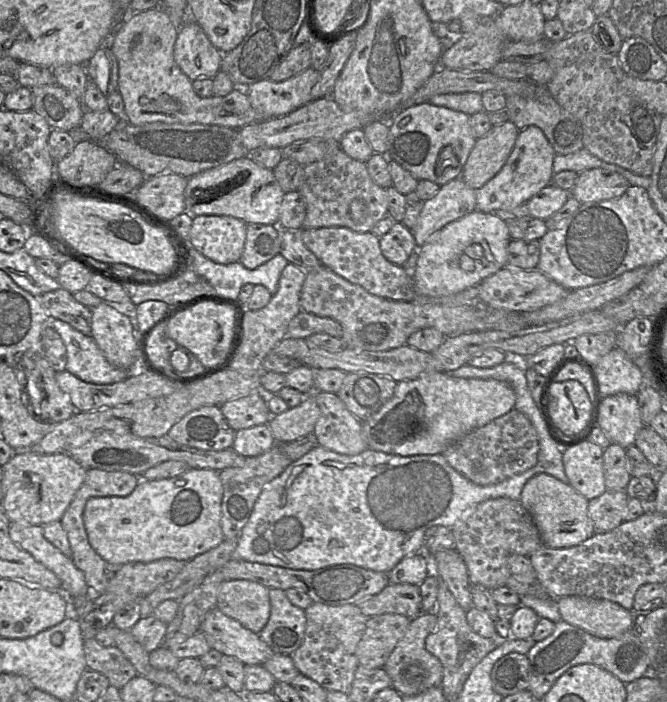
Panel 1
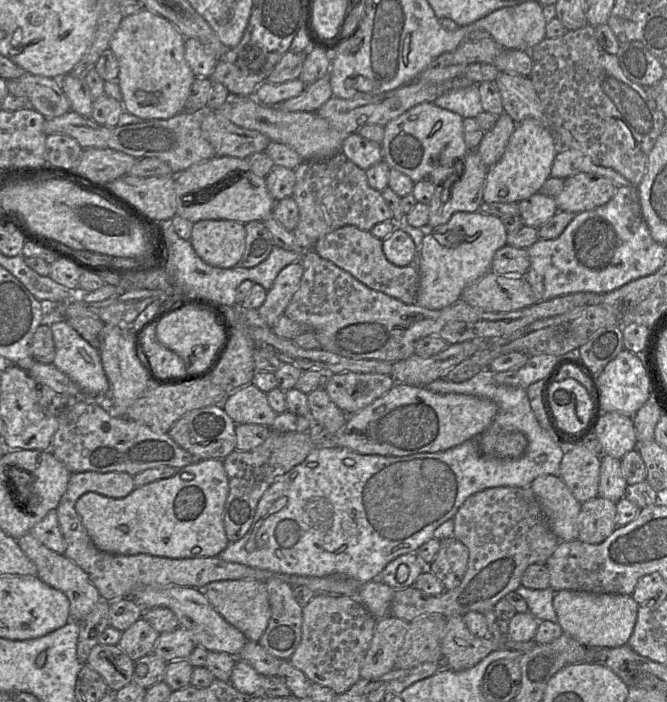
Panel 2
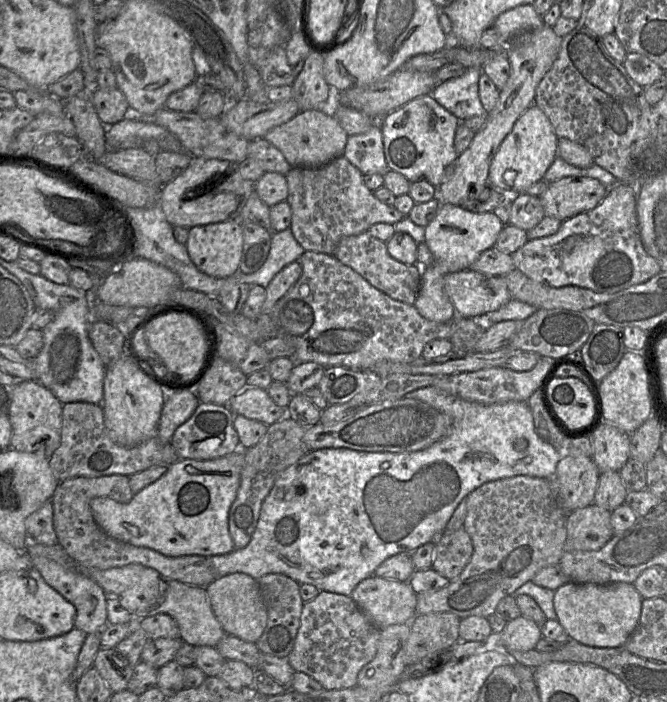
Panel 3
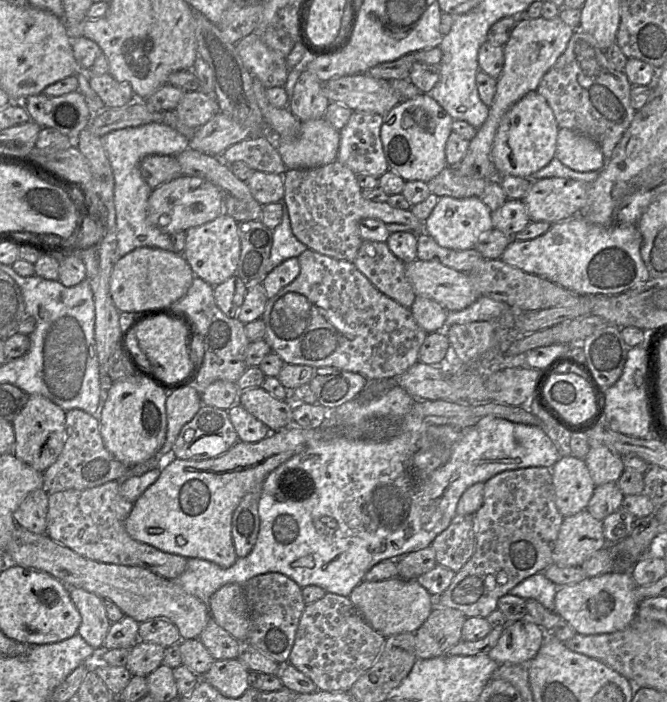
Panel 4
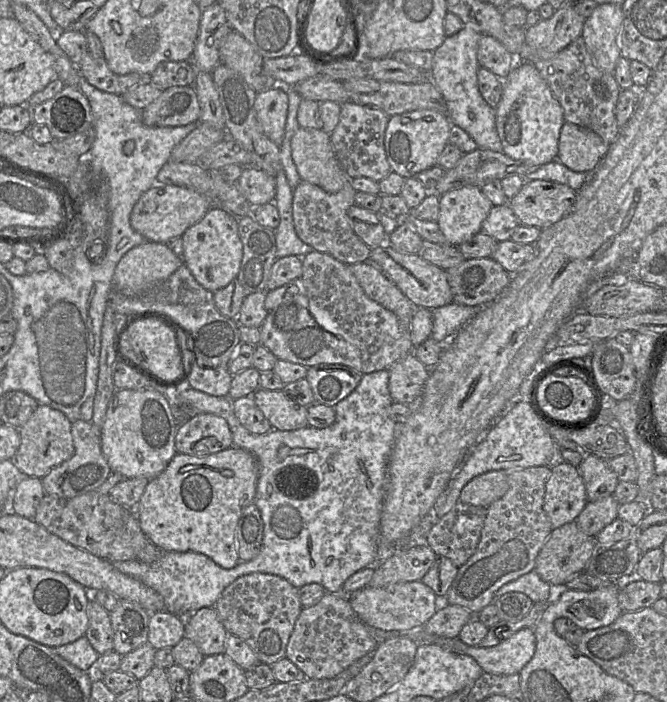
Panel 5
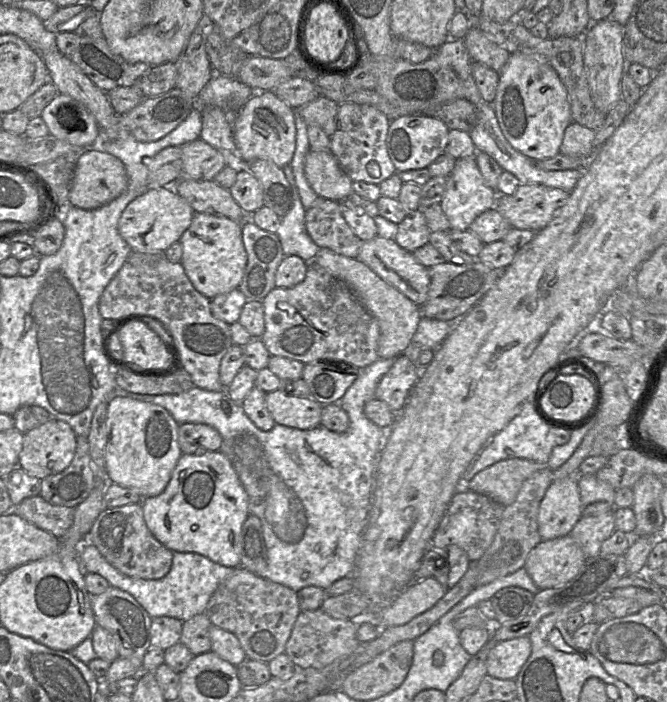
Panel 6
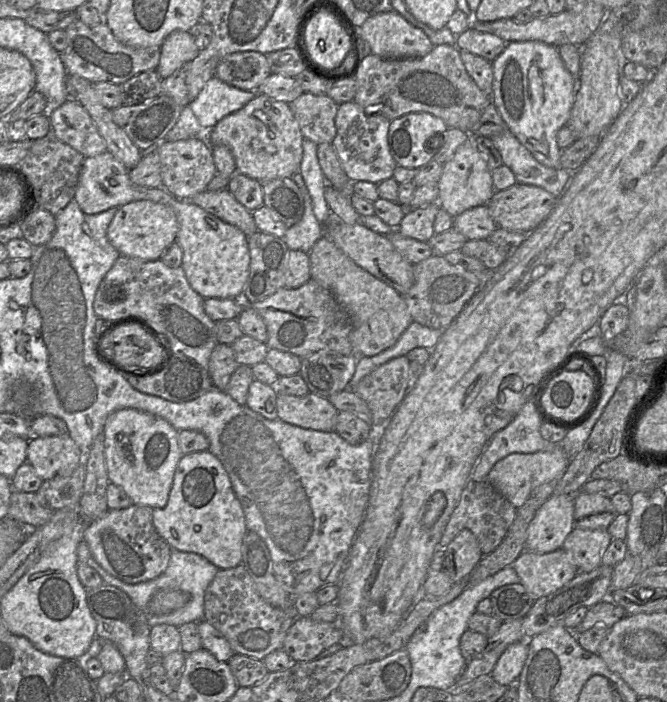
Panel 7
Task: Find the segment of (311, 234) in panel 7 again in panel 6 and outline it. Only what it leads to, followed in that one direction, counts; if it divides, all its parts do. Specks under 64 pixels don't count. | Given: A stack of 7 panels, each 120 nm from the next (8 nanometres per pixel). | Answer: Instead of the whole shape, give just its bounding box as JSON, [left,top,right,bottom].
[276,165,320,262]

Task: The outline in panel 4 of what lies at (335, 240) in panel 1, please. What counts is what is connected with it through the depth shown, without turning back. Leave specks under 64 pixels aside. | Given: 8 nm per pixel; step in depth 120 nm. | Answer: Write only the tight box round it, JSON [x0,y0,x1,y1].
[351,241,417,309]

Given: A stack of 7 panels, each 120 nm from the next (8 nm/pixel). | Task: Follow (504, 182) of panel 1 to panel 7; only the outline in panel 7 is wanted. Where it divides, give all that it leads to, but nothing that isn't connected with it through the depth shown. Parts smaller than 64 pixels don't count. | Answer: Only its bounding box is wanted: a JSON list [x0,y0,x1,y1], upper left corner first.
[491,41,575,169]

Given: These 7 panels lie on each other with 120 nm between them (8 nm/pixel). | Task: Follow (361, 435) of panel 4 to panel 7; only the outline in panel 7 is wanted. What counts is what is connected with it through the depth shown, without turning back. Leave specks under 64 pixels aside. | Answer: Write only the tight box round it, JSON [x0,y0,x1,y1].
[152,451,248,570]

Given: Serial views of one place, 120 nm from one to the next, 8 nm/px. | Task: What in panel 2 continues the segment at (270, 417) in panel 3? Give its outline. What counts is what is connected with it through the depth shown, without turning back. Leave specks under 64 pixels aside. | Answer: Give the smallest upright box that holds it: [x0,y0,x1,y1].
[222,384,277,428]

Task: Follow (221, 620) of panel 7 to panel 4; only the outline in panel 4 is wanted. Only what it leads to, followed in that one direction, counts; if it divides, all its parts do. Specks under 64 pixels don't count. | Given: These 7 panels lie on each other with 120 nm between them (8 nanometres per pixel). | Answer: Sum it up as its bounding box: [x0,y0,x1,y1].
[242,572,306,666]

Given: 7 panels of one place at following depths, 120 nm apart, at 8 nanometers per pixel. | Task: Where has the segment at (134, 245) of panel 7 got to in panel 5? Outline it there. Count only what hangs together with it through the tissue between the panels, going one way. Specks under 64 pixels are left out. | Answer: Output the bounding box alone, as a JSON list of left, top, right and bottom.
[130,183,212,243]

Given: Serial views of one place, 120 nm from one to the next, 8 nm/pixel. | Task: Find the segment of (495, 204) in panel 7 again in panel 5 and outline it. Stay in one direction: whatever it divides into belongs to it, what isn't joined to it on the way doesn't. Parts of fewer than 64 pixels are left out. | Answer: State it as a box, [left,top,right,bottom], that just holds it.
[508,180,577,229]

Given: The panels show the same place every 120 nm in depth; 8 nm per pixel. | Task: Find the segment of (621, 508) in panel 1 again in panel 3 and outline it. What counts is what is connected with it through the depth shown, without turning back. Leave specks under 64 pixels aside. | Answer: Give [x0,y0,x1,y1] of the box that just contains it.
[566,503,614,551]

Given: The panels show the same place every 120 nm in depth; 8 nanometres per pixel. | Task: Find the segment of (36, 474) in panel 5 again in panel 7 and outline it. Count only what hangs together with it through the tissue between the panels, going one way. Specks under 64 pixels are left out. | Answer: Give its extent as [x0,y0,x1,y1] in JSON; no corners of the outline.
[26,433,84,481]

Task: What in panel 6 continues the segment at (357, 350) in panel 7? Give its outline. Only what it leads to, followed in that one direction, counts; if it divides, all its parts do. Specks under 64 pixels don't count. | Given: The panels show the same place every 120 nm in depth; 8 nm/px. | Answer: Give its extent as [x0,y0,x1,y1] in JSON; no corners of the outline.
[311,248,423,359]

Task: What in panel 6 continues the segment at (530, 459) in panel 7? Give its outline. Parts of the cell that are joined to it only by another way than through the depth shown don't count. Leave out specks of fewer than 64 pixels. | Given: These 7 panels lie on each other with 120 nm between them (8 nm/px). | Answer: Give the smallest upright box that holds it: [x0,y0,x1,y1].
[468,458,547,506]

